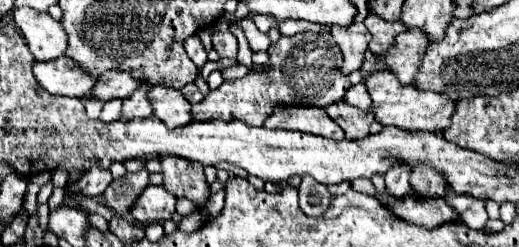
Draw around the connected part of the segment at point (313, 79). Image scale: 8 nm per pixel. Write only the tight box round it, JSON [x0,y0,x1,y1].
[192,31,352,127]

